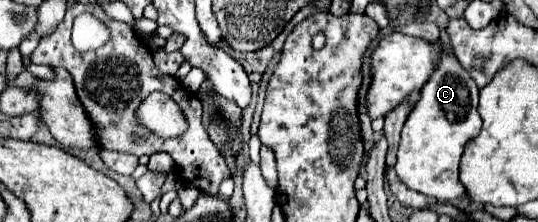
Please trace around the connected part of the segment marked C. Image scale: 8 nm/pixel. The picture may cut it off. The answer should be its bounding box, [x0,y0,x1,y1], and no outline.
[397,51,481,201]

